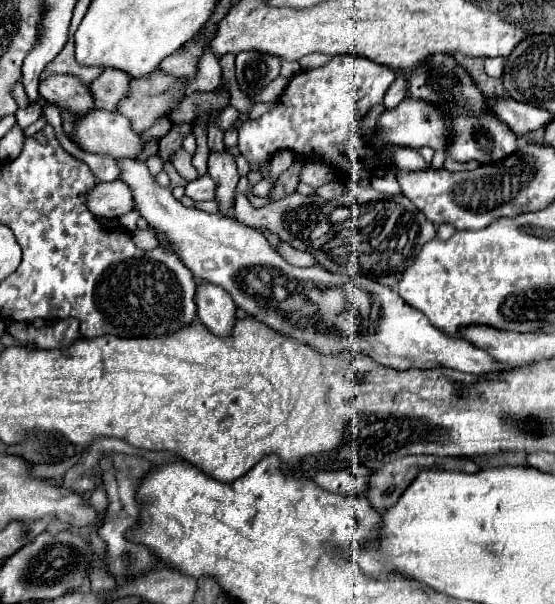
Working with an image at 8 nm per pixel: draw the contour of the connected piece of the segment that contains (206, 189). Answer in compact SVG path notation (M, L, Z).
M210 176L196 178L196 180L188 182L188 186L186 186L186 196L192 200L212 200L214 192L216 192L216 186Z

